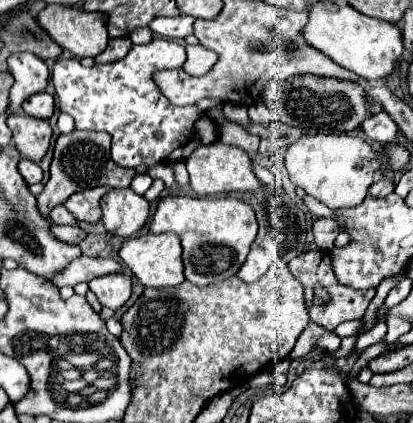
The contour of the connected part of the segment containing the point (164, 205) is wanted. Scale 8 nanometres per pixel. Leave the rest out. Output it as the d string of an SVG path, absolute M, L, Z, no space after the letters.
M166 196L158 202L150 230L154 234L174 232L184 248L184 276L196 286L208 286L234 276L244 264L250 244L256 238L258 224L254 210L238 198L194 198Z

